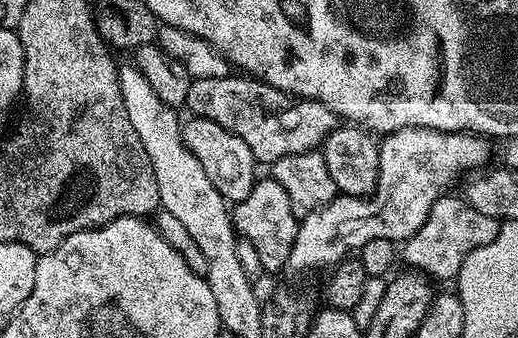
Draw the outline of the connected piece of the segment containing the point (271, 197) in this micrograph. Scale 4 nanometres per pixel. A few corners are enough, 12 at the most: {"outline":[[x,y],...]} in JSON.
{"outline":[[260,179],[230,212],[265,270],[283,270],[298,224],[290,195]]}

